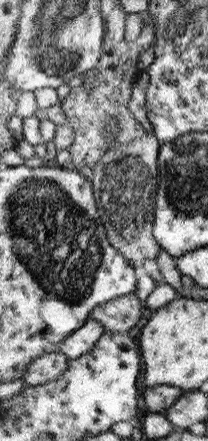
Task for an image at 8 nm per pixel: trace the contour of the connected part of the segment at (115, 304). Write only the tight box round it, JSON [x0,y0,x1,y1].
[93,293,147,332]

